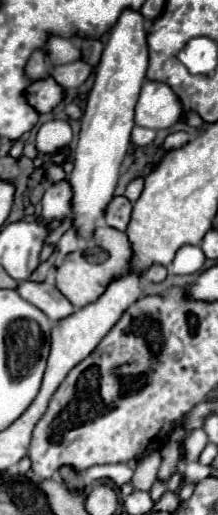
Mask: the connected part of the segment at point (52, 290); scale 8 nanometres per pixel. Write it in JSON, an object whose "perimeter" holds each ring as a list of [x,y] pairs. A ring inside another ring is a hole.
{"perimeter":[[[21,281],[19,295],[23,299],[27,299],[31,305],[39,307],[51,321],[61,321],[75,311],[75,307],[69,303],[69,299],[63,297],[61,291],[49,283]]]}

